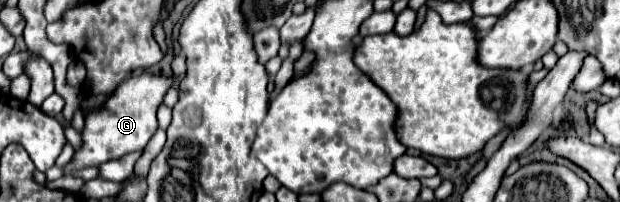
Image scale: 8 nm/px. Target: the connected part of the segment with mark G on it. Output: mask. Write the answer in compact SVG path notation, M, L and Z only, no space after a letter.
M141 73L139 77L129 77L127 81L123 81L119 89L115 89L115 93L103 103L103 107L91 111L85 117L85 127L81 131L81 147L63 167L63 175L71 175L73 171L85 167L99 167L109 159L119 159L131 151L141 151L157 131L155 111L163 103L163 95L169 87L169 77L151 73Z

